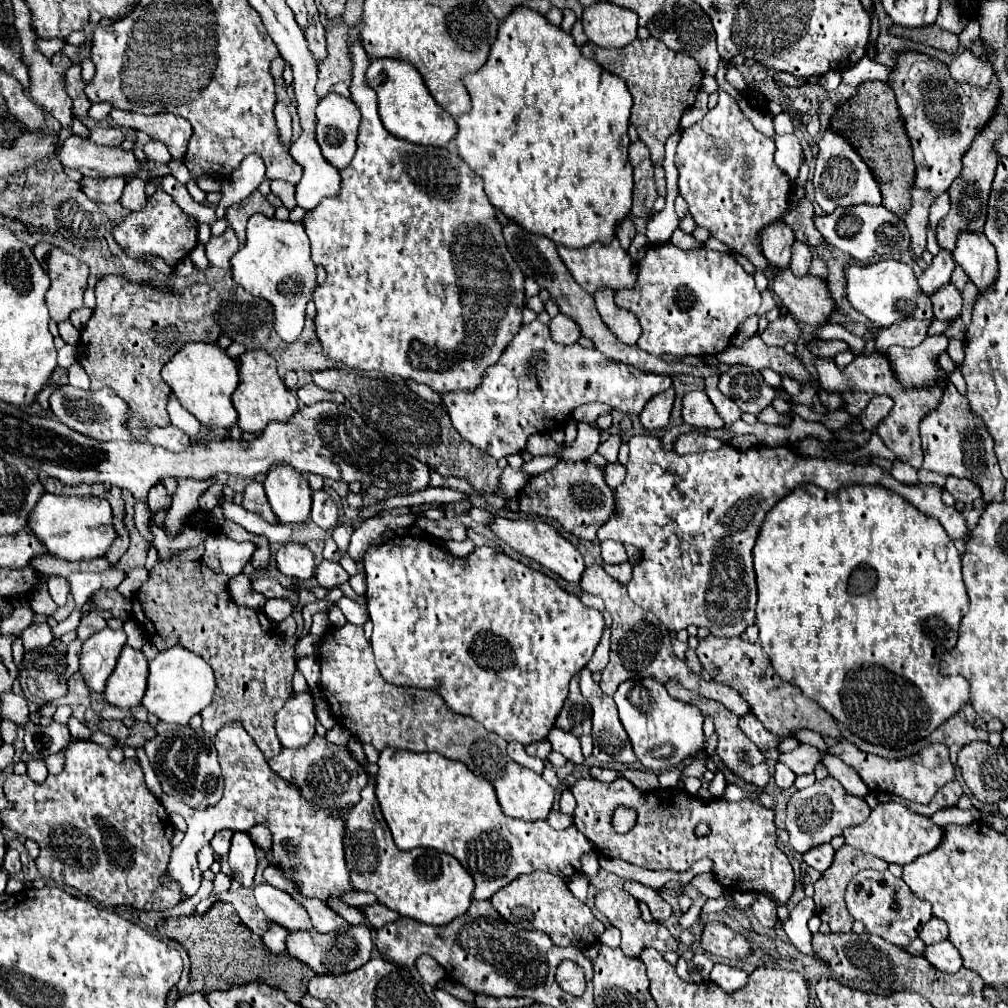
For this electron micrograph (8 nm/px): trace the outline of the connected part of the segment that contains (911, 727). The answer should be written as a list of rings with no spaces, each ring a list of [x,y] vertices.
[[[803,484],[797,486],[789,496],[779,500],[773,506],[773,510],[769,510],[769,516],[765,516],[765,524],[761,526],[761,536],[757,538],[757,544],[753,548],[753,556],[759,592],[757,628],[763,652],[771,658],[773,668],[779,672],[783,680],[799,686],[805,696],[815,700],[855,736],[871,744],[899,750],[919,740],[925,740],[933,730],[937,730],[943,722],[955,716],[969,702],[969,684],[963,680],[963,676],[943,678],[939,672],[931,670],[931,666],[935,664],[933,658],[929,658],[931,662],[927,662],[929,654],[947,652],[955,646],[959,636],[959,622],[969,610],[969,596],[961,576],[959,552],[953,540],[945,536],[945,528],[941,528],[937,520],[931,520],[931,516],[917,512],[917,508],[901,500],[901,496],[881,486],[847,486],[841,488],[839,494],[831,494],[813,484]]]

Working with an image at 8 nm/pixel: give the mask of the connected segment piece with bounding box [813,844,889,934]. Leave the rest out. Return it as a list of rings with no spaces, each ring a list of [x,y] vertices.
[[[843,844],[843,846],[835,852],[835,860],[833,860],[831,868],[815,882],[815,896],[813,896],[813,900],[815,900],[815,914],[817,914],[823,922],[829,924],[831,932],[835,932],[835,934],[849,932],[851,926],[853,926],[853,922],[855,922],[853,916],[849,914],[849,910],[847,910],[847,906],[845,906],[845,898],[843,898],[849,880],[851,880],[859,870],[863,870],[863,868],[887,870],[887,866],[889,866],[889,864],[887,864],[885,860],[875,858],[875,856],[869,856],[869,854],[865,854],[865,852],[861,852],[861,850],[853,848],[853,846],[847,846],[847,844]]]

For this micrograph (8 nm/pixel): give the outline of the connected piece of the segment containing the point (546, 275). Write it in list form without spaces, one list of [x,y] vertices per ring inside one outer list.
[[[509,222],[505,228],[503,228],[503,236],[505,236],[505,242],[509,246],[509,252],[513,254],[513,258],[517,260],[519,268],[525,272],[527,278],[533,278],[541,288],[545,288],[551,298],[557,302],[561,314],[573,318],[579,328],[581,328],[581,336],[585,338],[591,338],[595,348],[599,352],[603,352],[605,356],[609,356],[611,360],[617,360],[617,362],[623,362],[627,366],[633,366],[637,370],[643,370],[643,372],[653,372],[653,374],[687,374],[691,376],[699,376],[707,378],[713,375],[721,375],[729,368],[731,365],[719,363],[717,366],[708,366],[707,364],[701,364],[700,366],[690,366],[683,363],[669,364],[669,362],[663,362],[661,358],[655,358],[655,356],[649,356],[647,352],[643,352],[639,346],[627,346],[623,342],[619,342],[611,332],[609,328],[603,324],[597,308],[595,308],[595,300],[573,280],[571,272],[567,270],[567,266],[563,264],[563,260],[559,258],[557,254],[557,246],[553,240],[549,238],[543,238],[543,236],[537,236],[537,234],[531,234],[531,232],[525,232],[523,228],[519,228],[519,224],[515,222]]]

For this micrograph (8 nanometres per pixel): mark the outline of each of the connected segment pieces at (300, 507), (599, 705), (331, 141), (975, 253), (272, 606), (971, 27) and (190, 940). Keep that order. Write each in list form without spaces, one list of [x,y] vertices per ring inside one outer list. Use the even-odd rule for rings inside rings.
[[[271,468],[263,482],[273,514],[281,524],[301,524],[311,512],[311,488],[291,468]]]
[[[583,668],[579,672],[579,690],[593,710],[593,756],[599,762],[621,762],[633,764],[637,758],[625,736],[625,728],[619,720],[618,710],[613,698],[603,694],[597,682],[593,682],[591,672]]]
[[[329,92],[325,98],[319,100],[317,108],[315,108],[315,116],[317,116],[317,124],[315,124],[315,136],[317,136],[317,144],[321,148],[321,154],[325,160],[329,160],[331,166],[335,168],[345,168],[349,164],[349,160],[355,154],[357,148],[357,130],[359,130],[359,122],[361,122],[361,112],[355,106],[355,102],[351,98],[339,96],[335,92]]]
[[[961,234],[953,252],[955,262],[983,292],[997,280],[997,250],[983,234]]]
[[[267,600],[265,604],[265,616],[271,618],[273,622],[281,622],[283,618],[291,616],[293,606],[287,600]]]
[[[969,20],[968,25],[963,32],[958,36],[959,42],[965,50],[971,50],[973,41],[977,40],[980,35],[980,24],[978,20]]]
[[[215,902],[205,914],[165,918],[159,922],[159,930],[163,936],[177,940],[191,958],[191,978],[185,992],[201,992],[207,996],[213,990],[227,990],[231,986],[243,986],[261,980],[281,988],[293,1002],[299,1002],[307,994],[309,980],[315,976],[311,968],[287,952],[281,956],[271,954],[263,940],[245,928],[245,924],[241,924],[235,908],[225,902]]]

